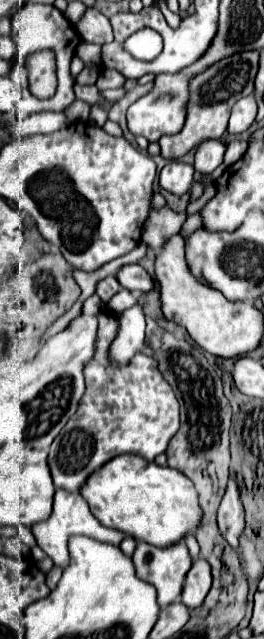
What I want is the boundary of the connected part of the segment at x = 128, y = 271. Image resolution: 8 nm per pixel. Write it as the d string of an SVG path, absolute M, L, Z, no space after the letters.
M127 264L117 272L117 280L127 290L137 292L151 292L155 288L155 280L147 274L147 270L139 264Z

